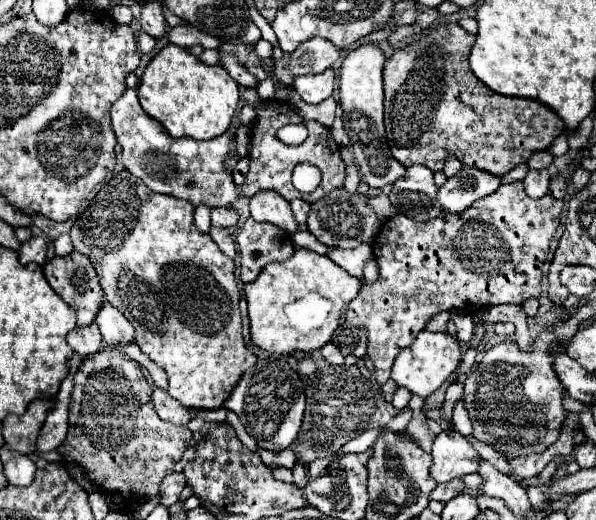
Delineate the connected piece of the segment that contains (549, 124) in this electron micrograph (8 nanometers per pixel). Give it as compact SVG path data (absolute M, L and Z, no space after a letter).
M439 24L431 28L419 42L403 46L387 62L383 70L385 82L385 130L387 144L405 168L421 164L433 172L443 170L447 156L455 156L465 166L503 176L517 164L527 162L535 152L547 150L563 132L561 118L541 102L527 98L509 98L489 90L469 68L469 52L475 36L465 32L459 24Z

